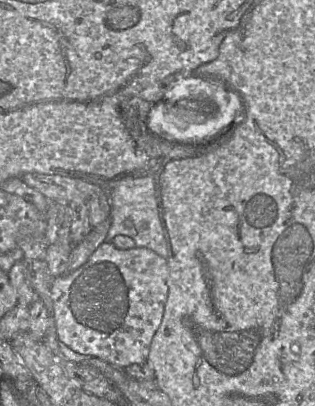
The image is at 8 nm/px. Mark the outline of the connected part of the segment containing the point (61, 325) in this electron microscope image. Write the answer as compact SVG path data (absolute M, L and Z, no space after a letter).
M111 241L103 242L85 264L53 280L51 293L58 340L75 352L99 358L114 367L124 369L131 364L145 362L163 317L168 275L168 261L151 249L119 249Z

